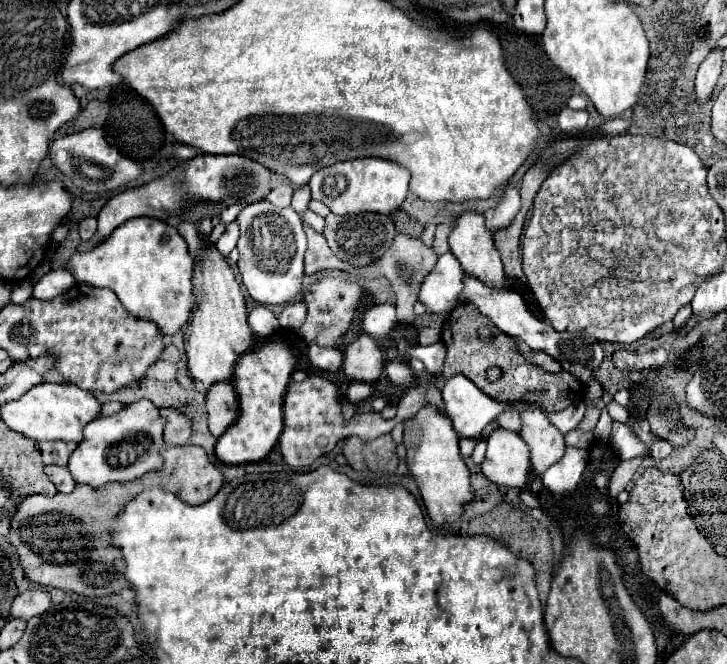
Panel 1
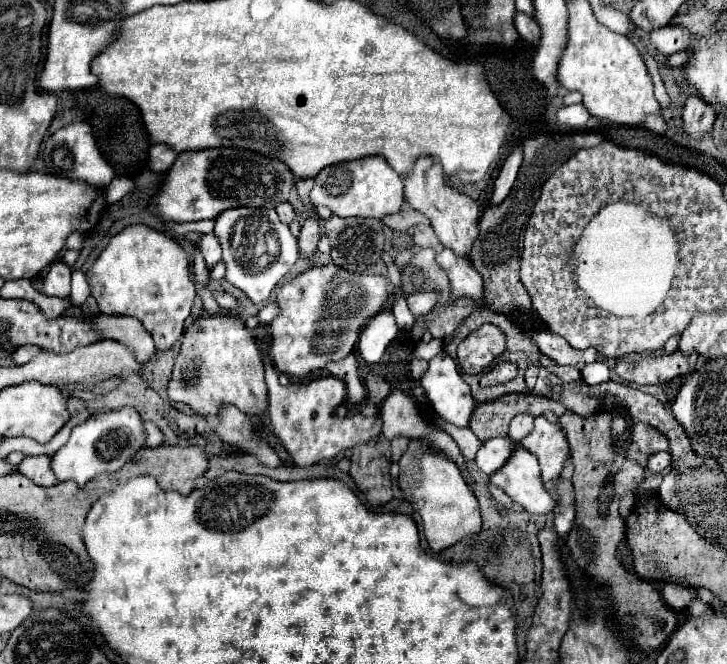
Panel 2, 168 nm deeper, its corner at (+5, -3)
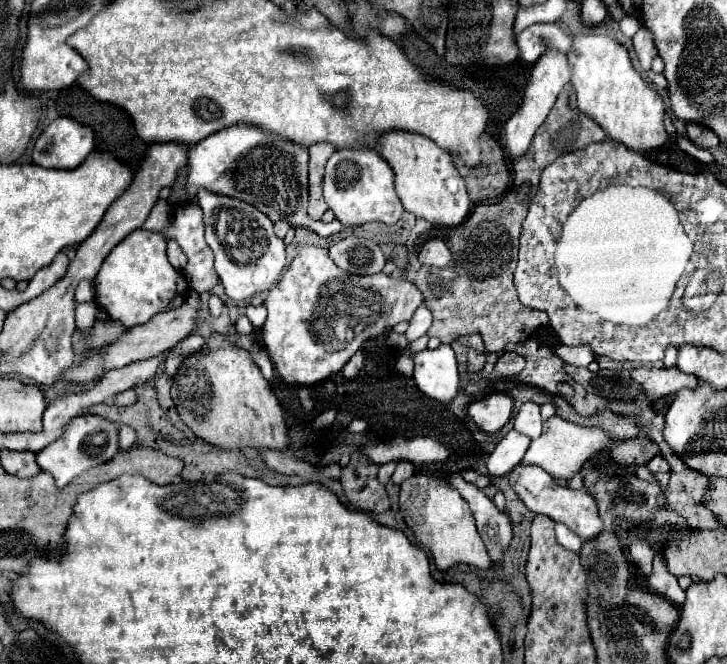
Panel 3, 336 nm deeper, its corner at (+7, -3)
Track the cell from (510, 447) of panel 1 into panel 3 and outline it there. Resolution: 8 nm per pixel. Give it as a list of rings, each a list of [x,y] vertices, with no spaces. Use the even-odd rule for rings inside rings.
[[[517,465],[511,473],[509,473],[509,483],[515,489],[515,493],[523,499],[523,503],[527,505],[527,509],[531,509],[537,515],[547,515],[549,519],[567,525],[575,535],[579,535],[583,541],[589,541],[597,535],[601,535],[603,529],[603,521],[597,513],[597,503],[595,499],[587,493],[587,491],[573,491],[569,487],[557,485],[553,481],[553,477],[549,477],[549,473],[545,473],[543,469],[531,465]]]

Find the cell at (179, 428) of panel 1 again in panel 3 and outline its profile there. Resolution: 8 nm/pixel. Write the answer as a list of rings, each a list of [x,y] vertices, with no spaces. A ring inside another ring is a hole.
[[[119,425],[119,445],[121,449],[131,449],[137,441],[135,431],[129,425]]]

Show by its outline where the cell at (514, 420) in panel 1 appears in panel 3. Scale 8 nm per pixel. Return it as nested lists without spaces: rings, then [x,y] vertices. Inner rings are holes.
[[[523,403],[515,415],[515,431],[531,439],[537,439],[541,435],[541,425],[543,425],[543,419],[539,415],[539,405]]]

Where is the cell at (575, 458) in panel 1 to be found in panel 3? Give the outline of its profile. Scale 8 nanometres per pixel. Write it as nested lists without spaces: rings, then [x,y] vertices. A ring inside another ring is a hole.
[[[555,527],[555,537],[557,537],[557,543],[563,545],[565,549],[571,549],[575,553],[581,551],[583,541],[569,527]]]

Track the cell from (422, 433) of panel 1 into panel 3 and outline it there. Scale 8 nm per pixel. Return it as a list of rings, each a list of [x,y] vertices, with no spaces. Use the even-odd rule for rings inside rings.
[[[413,475],[401,483],[399,503],[405,523],[415,533],[417,541],[421,541],[427,551],[431,551],[439,571],[447,571],[461,563],[479,569],[489,569],[493,565],[477,533],[475,517],[469,503],[445,481],[429,475]]]

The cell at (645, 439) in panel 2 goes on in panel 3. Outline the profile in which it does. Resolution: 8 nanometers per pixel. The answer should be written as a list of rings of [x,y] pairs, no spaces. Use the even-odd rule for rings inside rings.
[[[627,439],[617,443],[611,449],[611,457],[617,465],[627,465],[627,467],[639,467],[645,465],[649,459],[653,459],[659,453],[657,443],[647,441],[647,439]]]

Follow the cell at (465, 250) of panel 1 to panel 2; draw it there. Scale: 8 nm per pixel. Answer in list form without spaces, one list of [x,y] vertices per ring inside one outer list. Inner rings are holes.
[[[423,157],[417,161],[413,173],[409,173],[405,179],[405,199],[413,209],[425,213],[431,219],[431,225],[443,247],[451,249],[459,257],[469,257],[473,243],[479,237],[479,205],[445,183],[443,169],[435,159]]]

